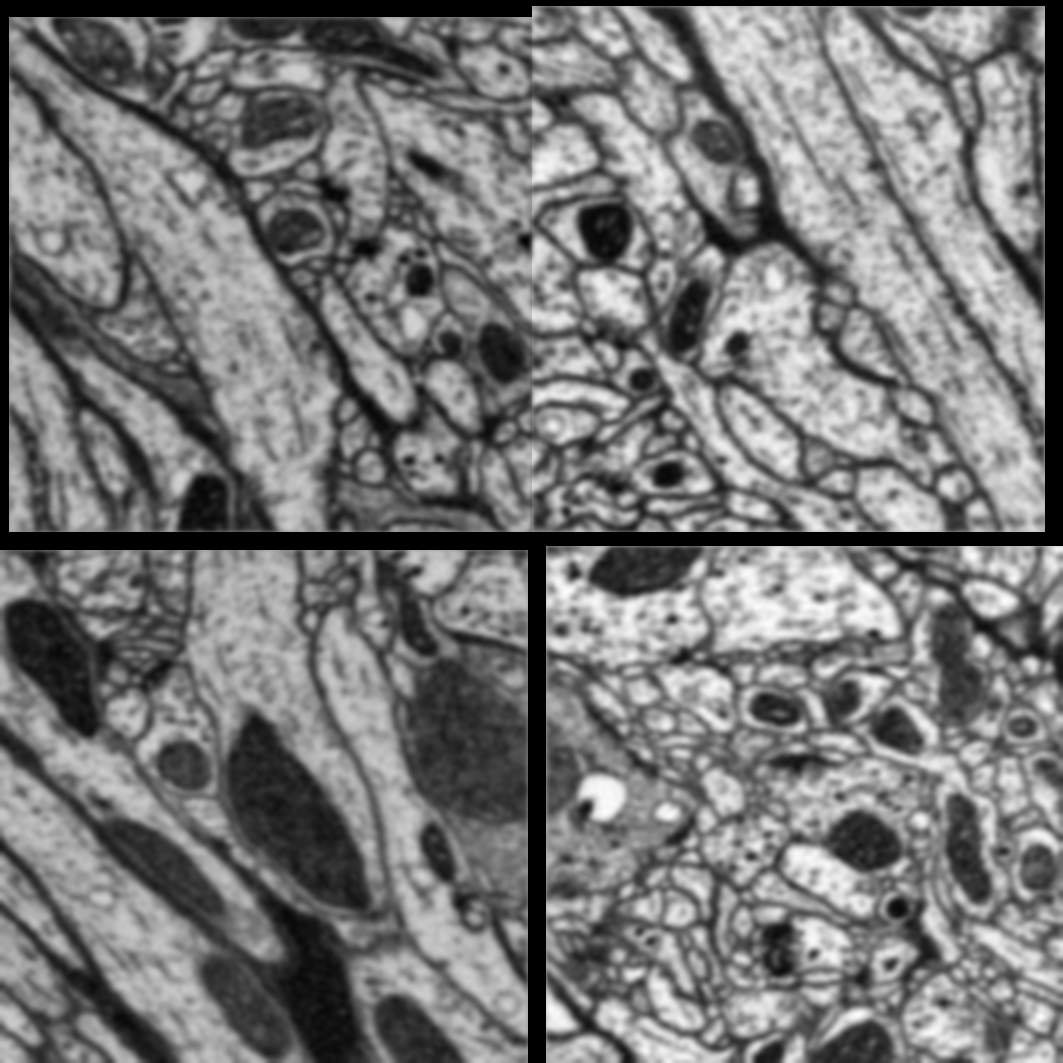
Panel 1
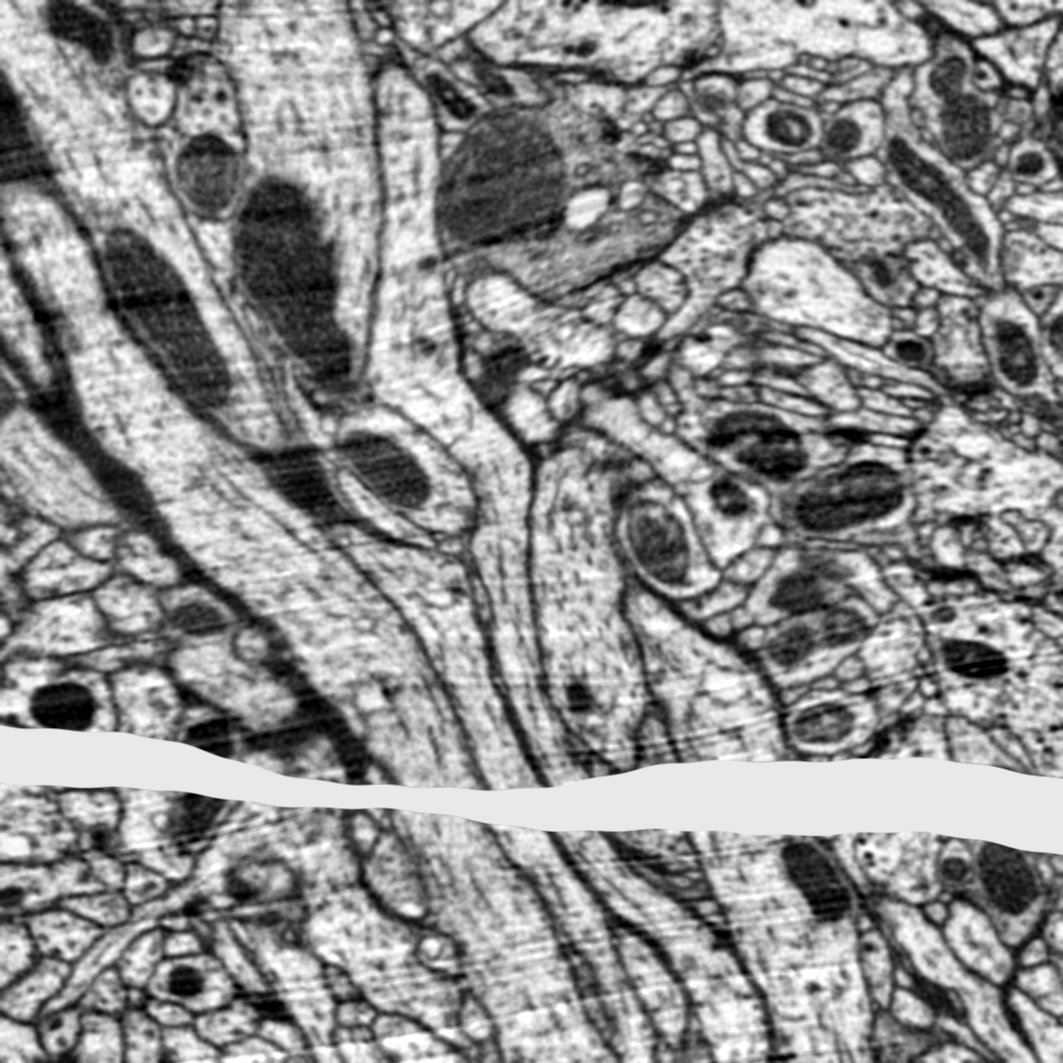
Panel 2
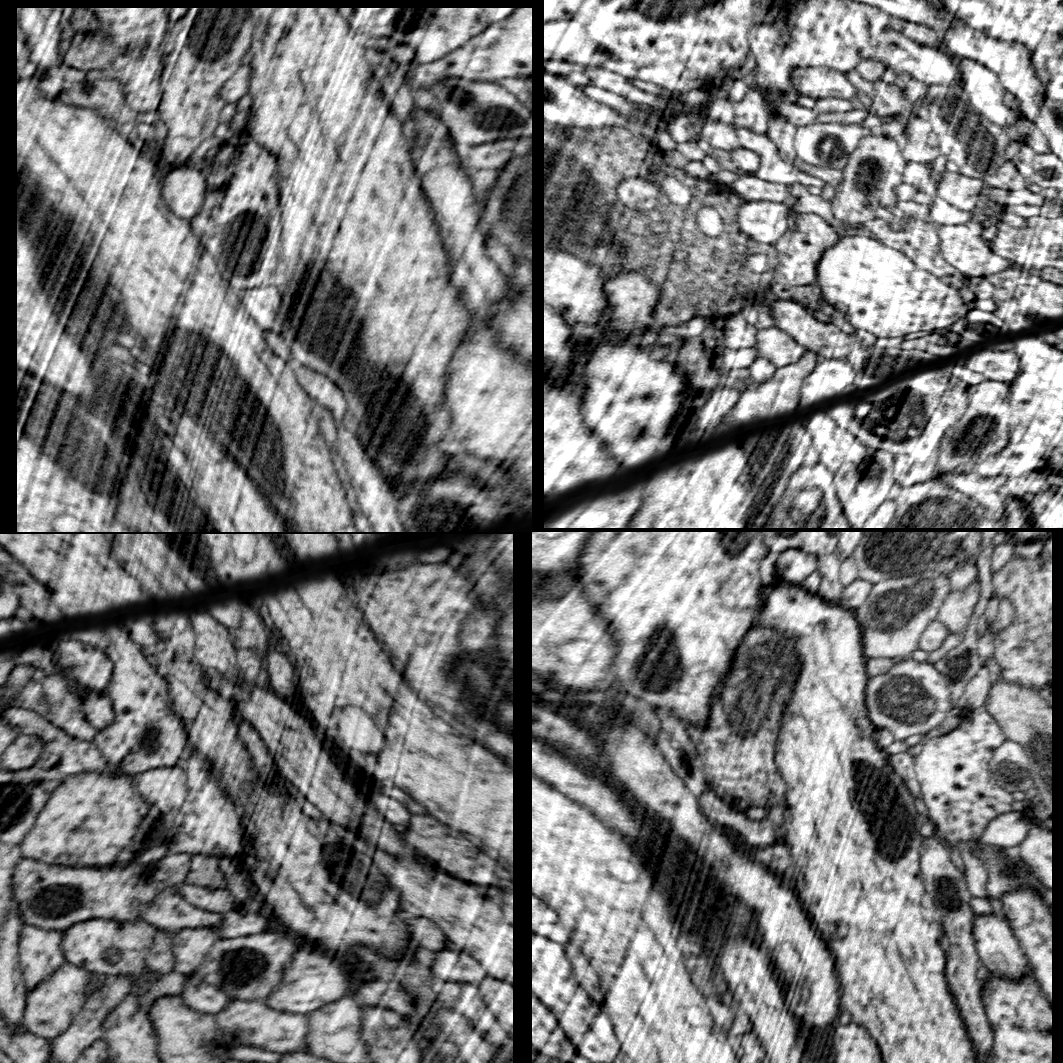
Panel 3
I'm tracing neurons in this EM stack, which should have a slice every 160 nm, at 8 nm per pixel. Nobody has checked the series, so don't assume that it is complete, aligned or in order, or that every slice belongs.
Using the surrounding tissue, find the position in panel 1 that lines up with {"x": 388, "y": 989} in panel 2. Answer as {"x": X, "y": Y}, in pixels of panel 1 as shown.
{"x": 870, "y": 446}

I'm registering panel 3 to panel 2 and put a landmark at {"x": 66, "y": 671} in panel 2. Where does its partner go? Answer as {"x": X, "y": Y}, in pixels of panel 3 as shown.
{"x": 159, "y": 699}

